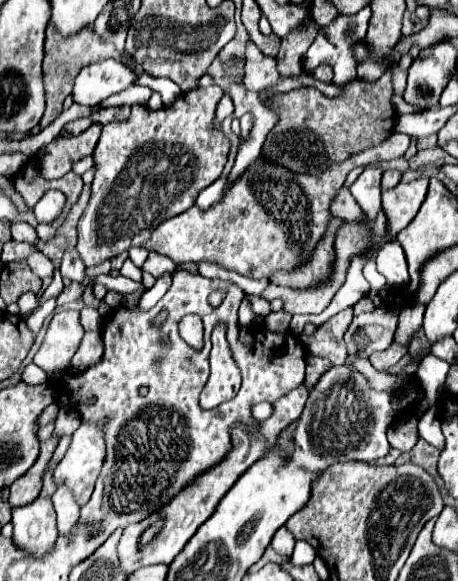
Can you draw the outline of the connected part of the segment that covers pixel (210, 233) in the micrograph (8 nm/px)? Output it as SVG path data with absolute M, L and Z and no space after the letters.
M395 132L395 136L387 138L383 144L349 156L343 164L335 164L335 168L329 168L321 176L293 174L259 158L233 184L221 202L209 210L199 210L193 206L187 212L163 222L153 232L145 248L169 256L179 266L185 262L205 260L255 280L271 280L271 276L279 270L293 272L295 268L309 262L317 244L323 240L327 226L333 220L331 202L339 194L347 174L357 166L401 158L411 142L413 136Z

